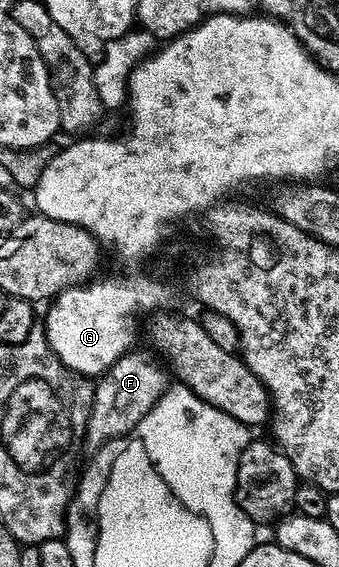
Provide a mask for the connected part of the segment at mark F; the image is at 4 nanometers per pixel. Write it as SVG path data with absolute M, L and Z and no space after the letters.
M143 349L127 352L97 379L93 387L90 416L84 428L83 445L87 449L89 446L89 451L95 452L107 442L127 436L170 388L167 369L159 361L152 360L149 349Z

